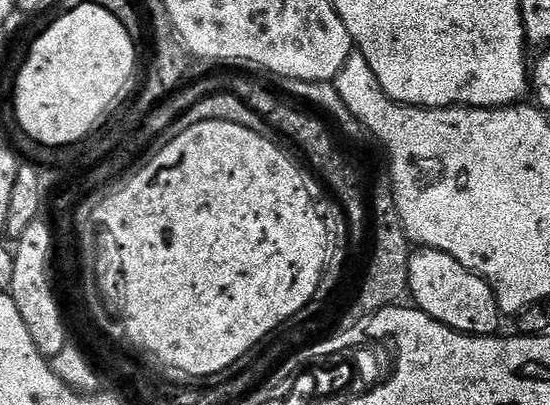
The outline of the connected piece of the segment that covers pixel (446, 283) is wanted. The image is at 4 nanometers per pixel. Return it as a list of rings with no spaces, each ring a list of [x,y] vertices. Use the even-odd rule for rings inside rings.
[[[432,247],[412,250],[407,289],[410,302],[418,310],[433,317],[433,321],[441,321],[441,325],[449,329],[466,335],[494,335],[500,330],[501,312],[493,289],[482,275],[465,269],[465,265],[449,257],[449,253],[441,253]]]

